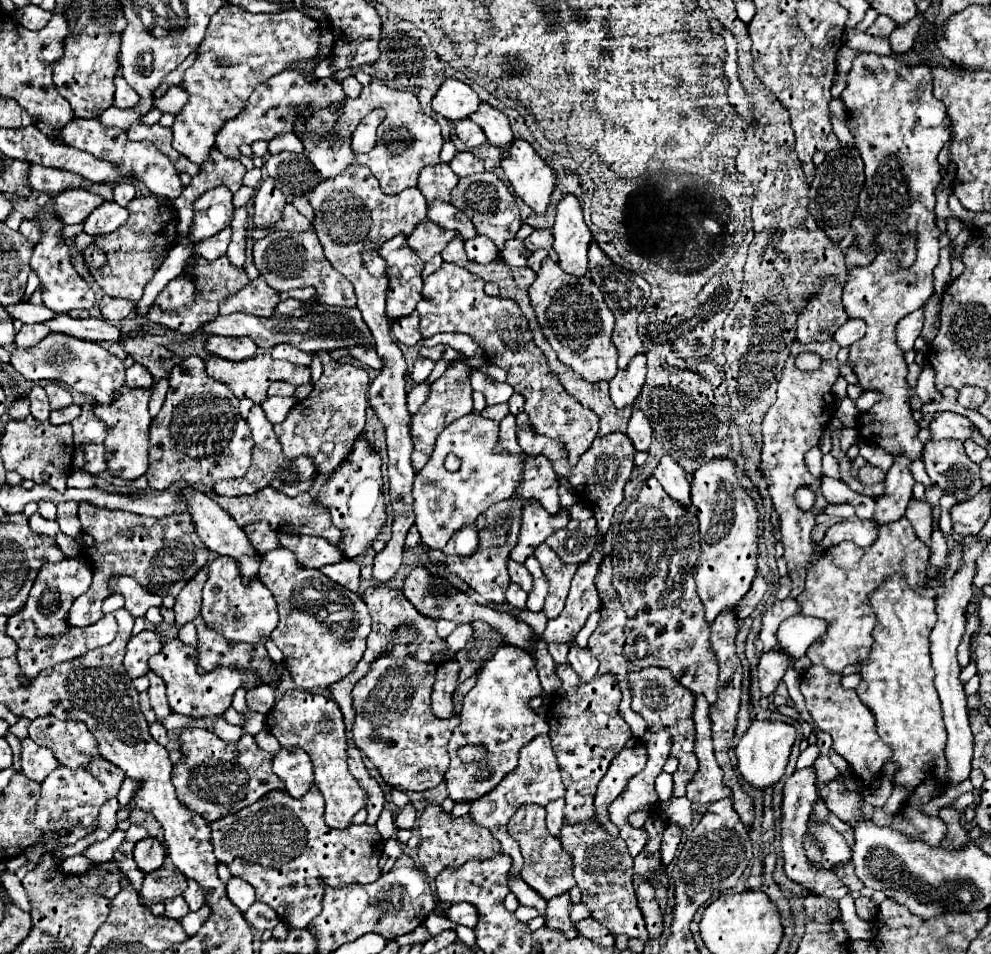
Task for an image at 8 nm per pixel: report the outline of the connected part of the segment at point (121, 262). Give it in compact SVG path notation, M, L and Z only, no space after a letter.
M141 194L133 198L127 204L127 210L129 218L121 228L95 240L95 244L107 254L107 264L97 272L91 272L91 276L107 296L139 300L145 284L153 278L155 270L165 260L169 248L175 244L177 212L173 212L171 204L161 202L151 194Z

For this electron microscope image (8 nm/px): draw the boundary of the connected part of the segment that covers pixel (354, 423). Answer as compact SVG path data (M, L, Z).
M319 352L317 356L321 358L323 374L313 384L313 392L305 400L295 402L287 418L273 428L287 460L295 460L297 456L305 454L313 460L319 474L329 476L345 460L353 448L353 440L365 426L369 374L361 366L331 360L329 352Z

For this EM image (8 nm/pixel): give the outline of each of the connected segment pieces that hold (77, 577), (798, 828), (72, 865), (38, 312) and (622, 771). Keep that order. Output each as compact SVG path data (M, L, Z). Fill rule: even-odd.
M83 558L61 560L57 564L43 564L35 578L35 584L31 588L27 604L19 612L15 612L7 618L5 630L17 642L15 656L19 660L21 672L27 680L37 678L39 672L43 672L45 668L51 668L59 662L77 658L79 654L105 646L115 638L117 622L111 614L103 614L101 620L97 620L91 626L83 626L83 628L69 626L69 622L67 622L73 600L77 596L81 596L83 592L87 592L89 584L91 584L91 576L93 576L93 572Z
M801 768L797 770L793 776L787 778L785 786L783 786L783 840L781 840L781 848L783 848L783 860L785 860L785 874L795 880L801 882L805 886L805 890L809 892L817 892L817 894L825 894L833 900L839 900L843 896L849 894L849 888L837 878L835 872L829 870L821 870L817 866L813 866L805 854L803 848L803 836L807 834L807 826L809 826L809 818L811 818L811 808L817 800L817 786L815 786L815 772L813 768Z
M71 856L71 858L61 860L59 864L65 874L79 874L79 872L85 872L91 868L91 860L85 856Z
M21 300L19 304L13 304L13 306L3 306L15 320L21 320L21 322L45 322L49 318L53 318L55 314L45 308L45 306L33 306L25 300Z
M629 738L621 752L613 758L607 774L603 776L595 796L595 820L615 838L617 826L609 820L607 804L611 804L625 788L627 780L641 772L645 766L645 746L639 738Z

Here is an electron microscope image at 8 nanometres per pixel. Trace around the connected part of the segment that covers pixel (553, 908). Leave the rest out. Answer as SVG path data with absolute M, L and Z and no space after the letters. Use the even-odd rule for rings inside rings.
M569 892L561 894L561 896L555 896L547 902L547 914L545 914L545 924L549 928L557 928L557 930L563 930L565 936L573 938L577 936L577 928L575 924L571 922L569 918L569 910L571 910L571 898L569 898Z

